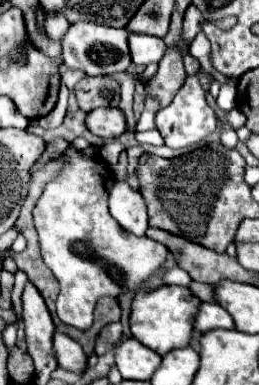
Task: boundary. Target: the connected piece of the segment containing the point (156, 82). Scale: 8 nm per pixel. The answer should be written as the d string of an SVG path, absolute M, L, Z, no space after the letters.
M169 47L165 57L159 63L157 73L151 77L151 95L161 101L161 107L169 105L181 85L185 83L185 69L183 69L183 51Z

